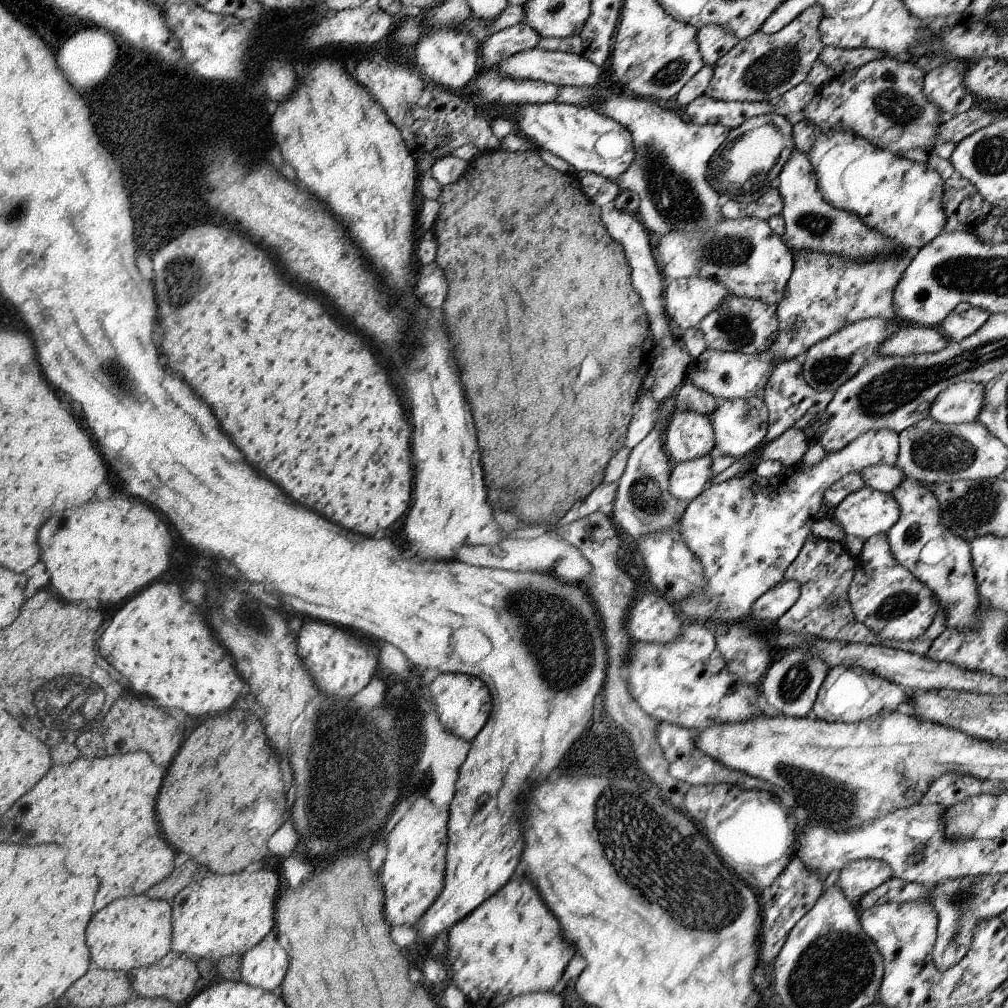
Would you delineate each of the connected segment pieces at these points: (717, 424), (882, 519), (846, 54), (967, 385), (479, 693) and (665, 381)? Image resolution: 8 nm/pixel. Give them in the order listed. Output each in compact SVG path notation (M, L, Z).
M762 396L743 401L719 400L718 402L714 414L708 417L713 422L717 440L717 445L710 456L714 458L720 454L731 455L737 461L754 453L764 444L764 436L769 428L768 408L766 408Z
M865 485L846 496L834 514L847 536L866 542L883 533L888 534L900 521L901 508L891 493Z
M825 46L820 59L822 64L826 62L826 66L830 66L835 75L838 76L854 68L864 66L868 62L880 60L880 58L886 58L886 52L880 52L880 50L874 48L840 49Z
M958 382L940 394L929 416L938 423L962 425L978 421L985 409L985 386L976 382Z
M440 674L430 684L430 698L434 700L434 712L440 720L440 724L450 730L452 734L460 736L462 740L470 742L482 726L488 722L490 710L492 710L492 698L486 683L480 677L468 676L468 674Z
M668 341L660 354L656 354L651 374L654 374L652 396L660 402L667 400L676 386L687 378L687 372L694 359L682 348L680 343Z

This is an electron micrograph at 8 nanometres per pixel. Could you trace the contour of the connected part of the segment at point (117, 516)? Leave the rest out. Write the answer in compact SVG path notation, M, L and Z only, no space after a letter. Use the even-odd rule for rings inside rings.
M112 496L108 500L95 498L86 506L66 510L62 516L54 516L48 526L42 528L40 544L44 550L42 561L52 574L51 588L60 597L69 603L81 605L96 599L102 606L106 606L116 605L138 594L166 572L170 564L172 538L164 520L144 502L130 496Z

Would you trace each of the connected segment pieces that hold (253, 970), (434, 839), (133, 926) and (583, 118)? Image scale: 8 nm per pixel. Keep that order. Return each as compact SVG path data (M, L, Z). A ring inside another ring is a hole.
M274 931L243 955L241 982L268 991L282 984L288 970L288 952L280 946L276 936L280 933Z
M426 796L414 800L406 816L398 821L388 836L386 860L382 864L385 888L386 920L392 926L417 924L437 900L444 888L444 864L448 844L448 808L438 808Z
M148 896L118 898L110 906L94 914L87 940L92 952L93 969L122 970L145 968L161 961L170 951L173 940L173 920L170 920L170 904L166 900L150 900Z
M556 102L519 107L514 122L516 132L533 141L539 149L559 156L577 171L592 172L618 181L630 170L636 156L633 135L628 127L621 126L594 107Z

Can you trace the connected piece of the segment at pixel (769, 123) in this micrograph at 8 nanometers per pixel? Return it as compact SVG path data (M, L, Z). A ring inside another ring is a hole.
M777 112L746 120L734 128L721 149L714 154L709 166L709 183L721 196L721 203L758 201L774 185L786 162L794 154L793 124Z

